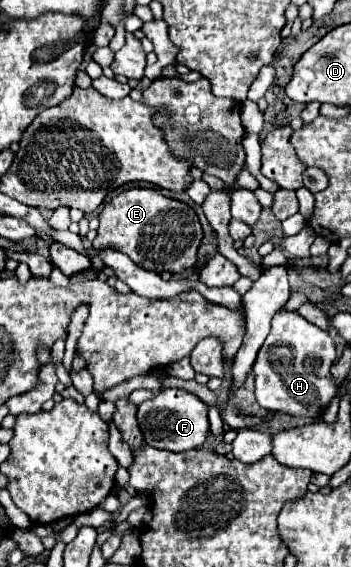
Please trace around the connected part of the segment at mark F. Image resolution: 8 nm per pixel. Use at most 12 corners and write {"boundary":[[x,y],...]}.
{"boundary":[[178,388],[138,406],[148,446],[186,452],[210,432],[208,406]]}

